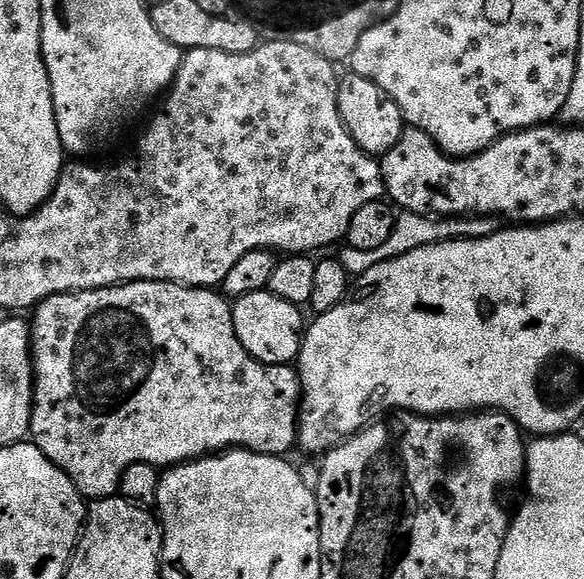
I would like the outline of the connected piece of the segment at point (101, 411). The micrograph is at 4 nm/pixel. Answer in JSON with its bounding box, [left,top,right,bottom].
[30,281,303,499]

